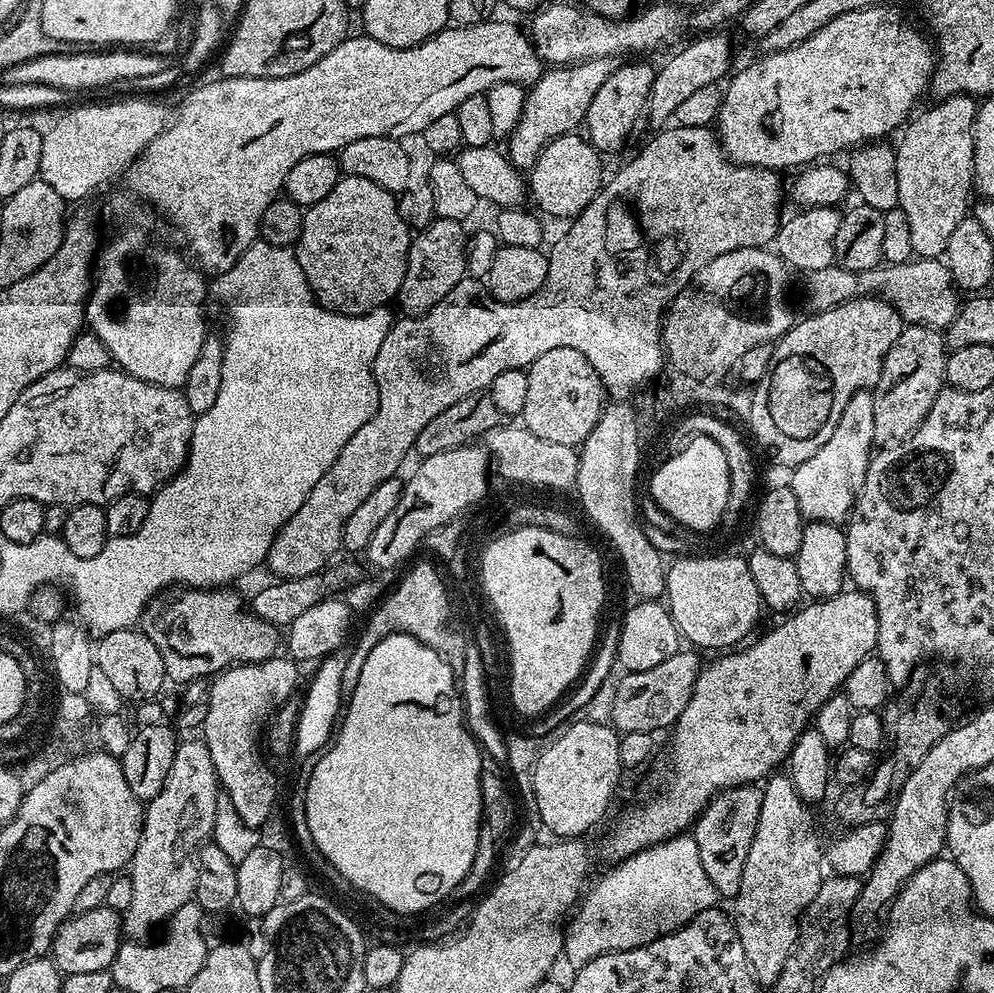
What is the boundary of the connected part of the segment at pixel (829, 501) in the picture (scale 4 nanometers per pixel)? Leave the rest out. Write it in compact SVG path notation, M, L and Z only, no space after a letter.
M868 390L854 394L854 398L846 402L846 410L842 410L842 418L838 418L834 434L830 434L830 438L826 438L823 446L815 454L810 454L806 462L791 469L790 487L794 498L798 498L800 513L805 521L821 520L831 524L847 521L866 482L868 461L874 455L876 440L872 395Z

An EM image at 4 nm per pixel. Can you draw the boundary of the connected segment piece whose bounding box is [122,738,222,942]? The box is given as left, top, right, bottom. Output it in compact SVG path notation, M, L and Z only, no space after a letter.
M203 739L188 740L185 744L184 741L177 743L174 763L170 766L170 774L166 776L166 786L158 790L155 798L147 801L144 824L140 827L140 841L126 868L126 875L134 886L130 906L122 916L122 932L129 941L147 941L156 927L159 929L182 906L193 903L200 868L196 840L204 842L213 835L216 807L221 797L222 785L216 779L214 762L210 762L210 750L205 746Z

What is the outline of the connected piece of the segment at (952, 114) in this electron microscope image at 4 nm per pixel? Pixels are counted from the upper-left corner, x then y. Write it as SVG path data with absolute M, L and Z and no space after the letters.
M947 96L936 103L940 104L907 121L904 137L895 145L898 207L910 218L912 251L920 258L943 257L954 226L969 215L968 195L974 192L972 123L977 101L971 96Z

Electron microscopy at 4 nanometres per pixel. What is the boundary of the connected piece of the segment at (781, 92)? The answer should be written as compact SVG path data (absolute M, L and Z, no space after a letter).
M881 6L842 14L842 18L826 22L818 34L810 34L806 42L798 42L790 50L761 55L761 60L746 65L736 77L733 75L723 89L718 139L725 157L733 164L755 168L799 169L832 158L843 148L852 150L888 138L913 115L912 107L920 95L929 91L938 56L925 36L907 24L898 9Z

